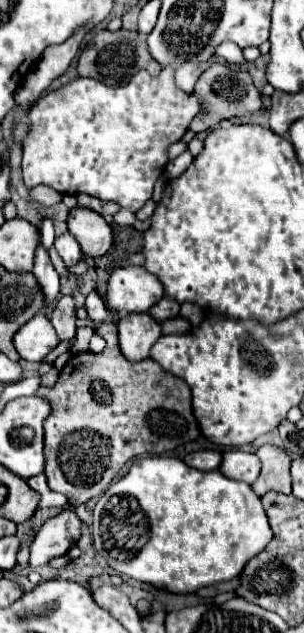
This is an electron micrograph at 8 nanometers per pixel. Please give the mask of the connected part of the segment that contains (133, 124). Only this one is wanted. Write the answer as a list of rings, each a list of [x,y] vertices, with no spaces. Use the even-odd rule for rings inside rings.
[[[165,66],[161,70],[161,74],[157,78],[151,78],[145,70],[137,72],[129,84],[125,86],[117,86],[117,88],[111,88],[111,86],[105,86],[93,78],[77,78],[57,90],[49,90],[39,102],[35,102],[35,106],[29,110],[29,120],[31,120],[31,126],[29,126],[29,136],[25,136],[25,144],[23,144],[23,180],[25,180],[25,186],[27,188],[33,188],[33,186],[39,186],[39,184],[45,184],[45,186],[51,186],[53,190],[57,190],[59,194],[71,194],[71,196],[77,196],[81,192],[89,194],[89,196],[95,196],[99,200],[113,200],[117,204],[121,204],[123,208],[131,210],[131,212],[137,212],[151,196],[153,196],[153,186],[155,186],[155,180],[157,176],[163,172],[165,164],[167,164],[167,148],[169,144],[181,140],[181,136],[187,132],[187,126],[189,122],[195,118],[195,114],[199,112],[199,100],[193,96],[193,94],[185,94],[181,92],[177,86],[175,86],[175,80],[173,80],[173,72],[175,68],[171,66]]]

